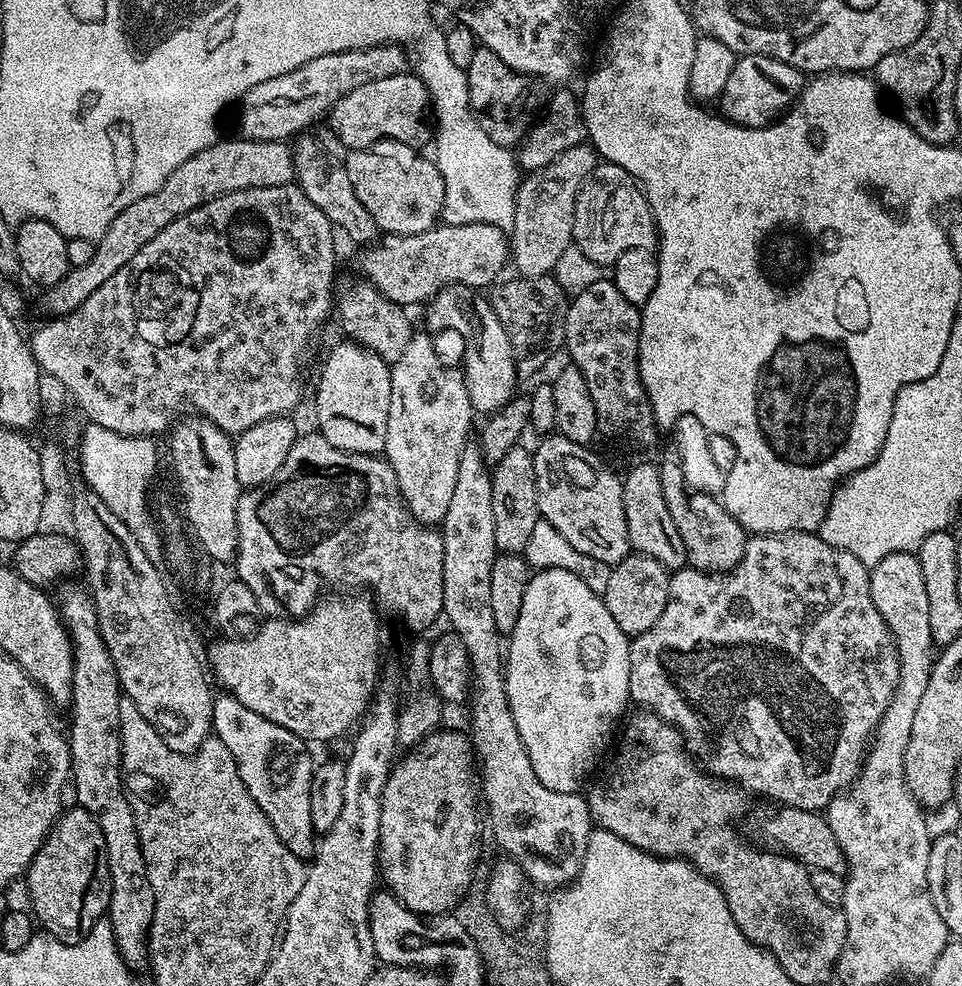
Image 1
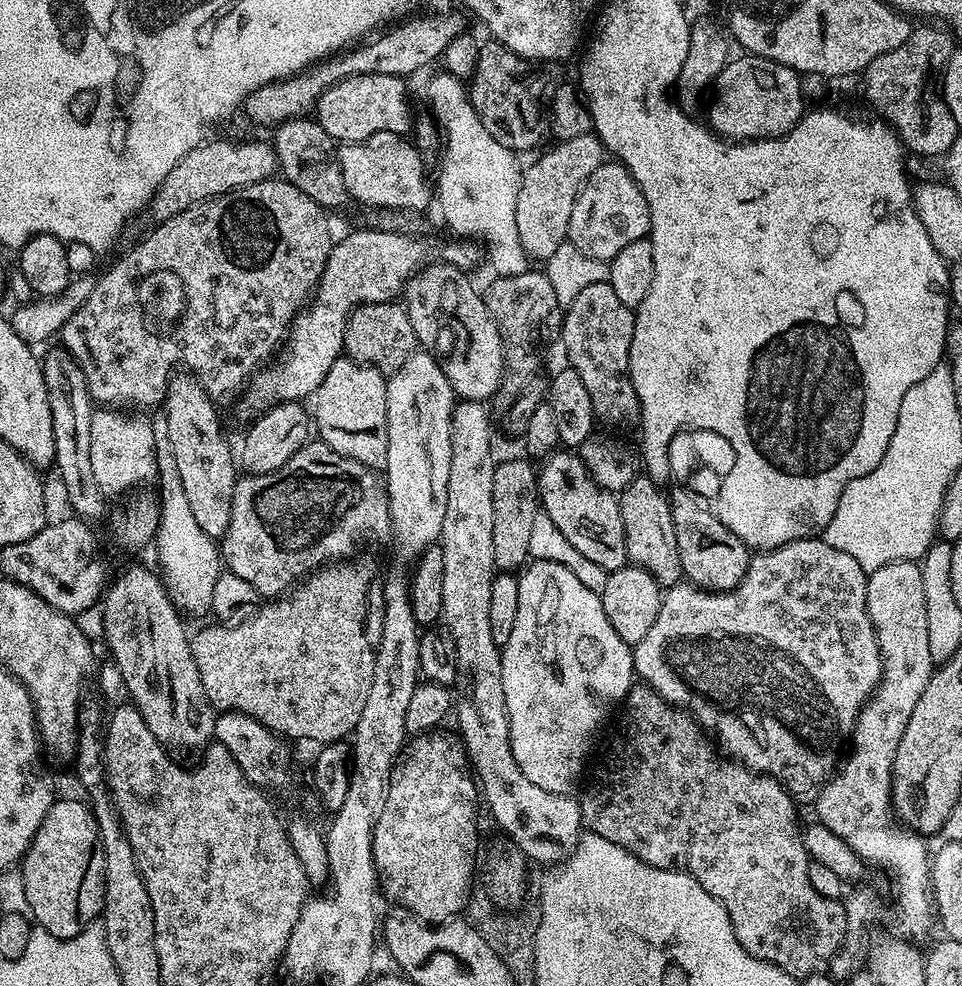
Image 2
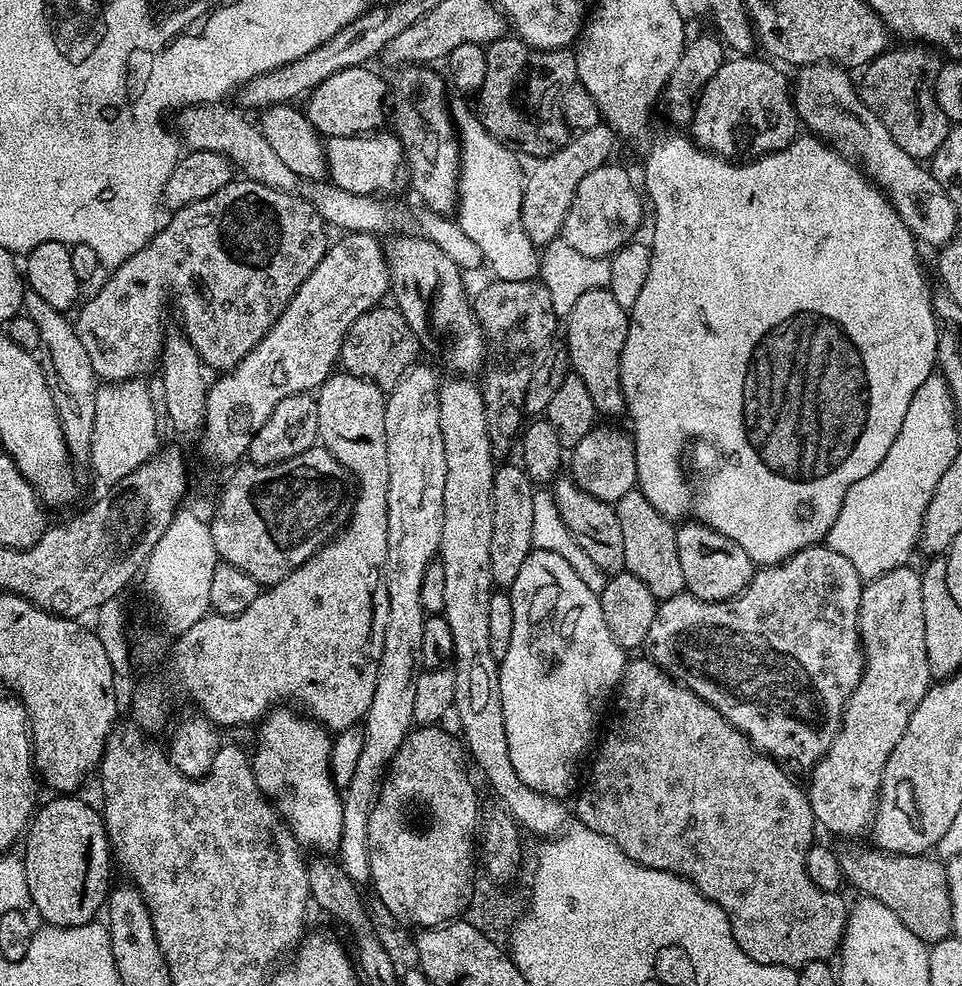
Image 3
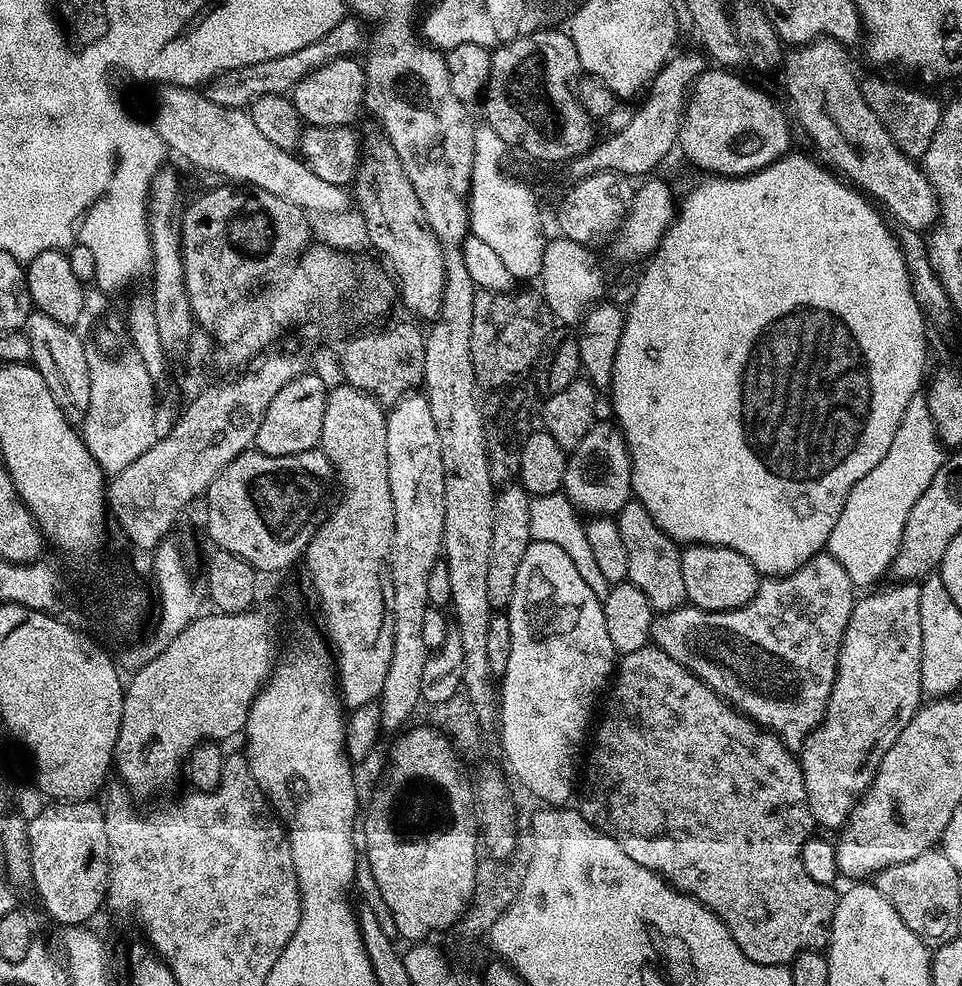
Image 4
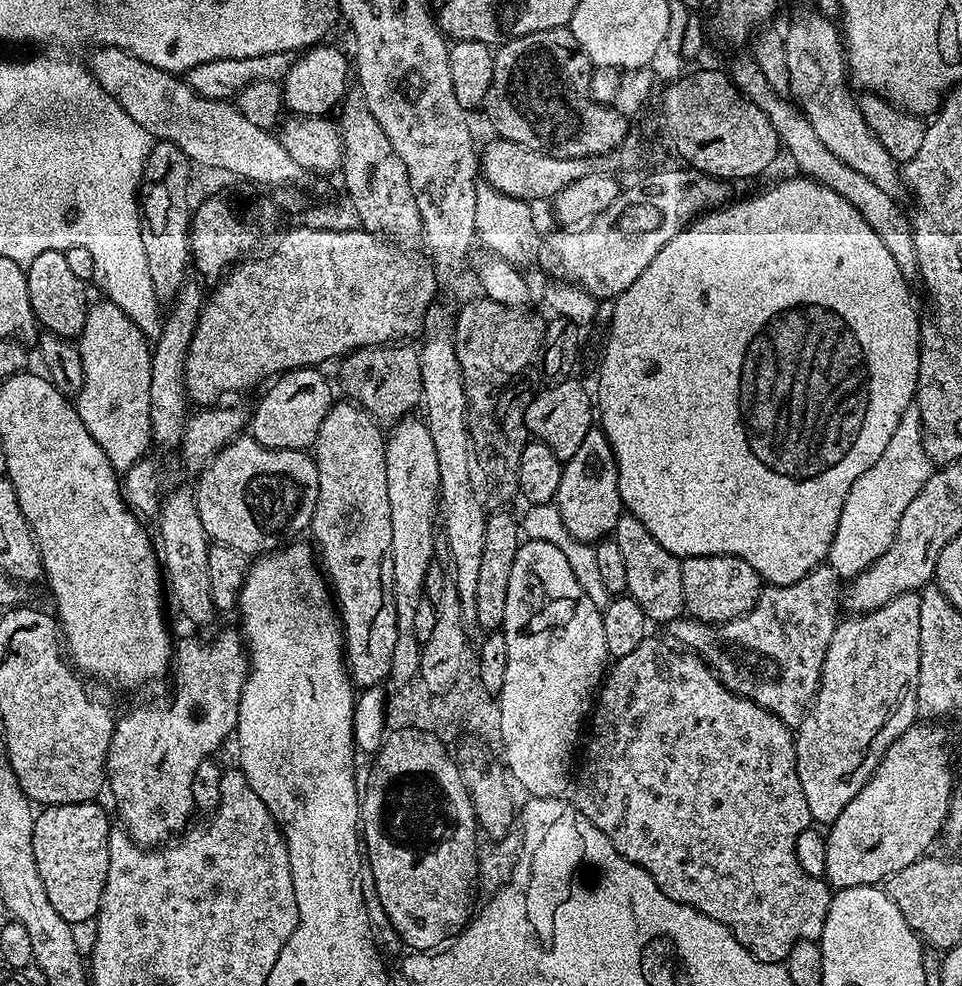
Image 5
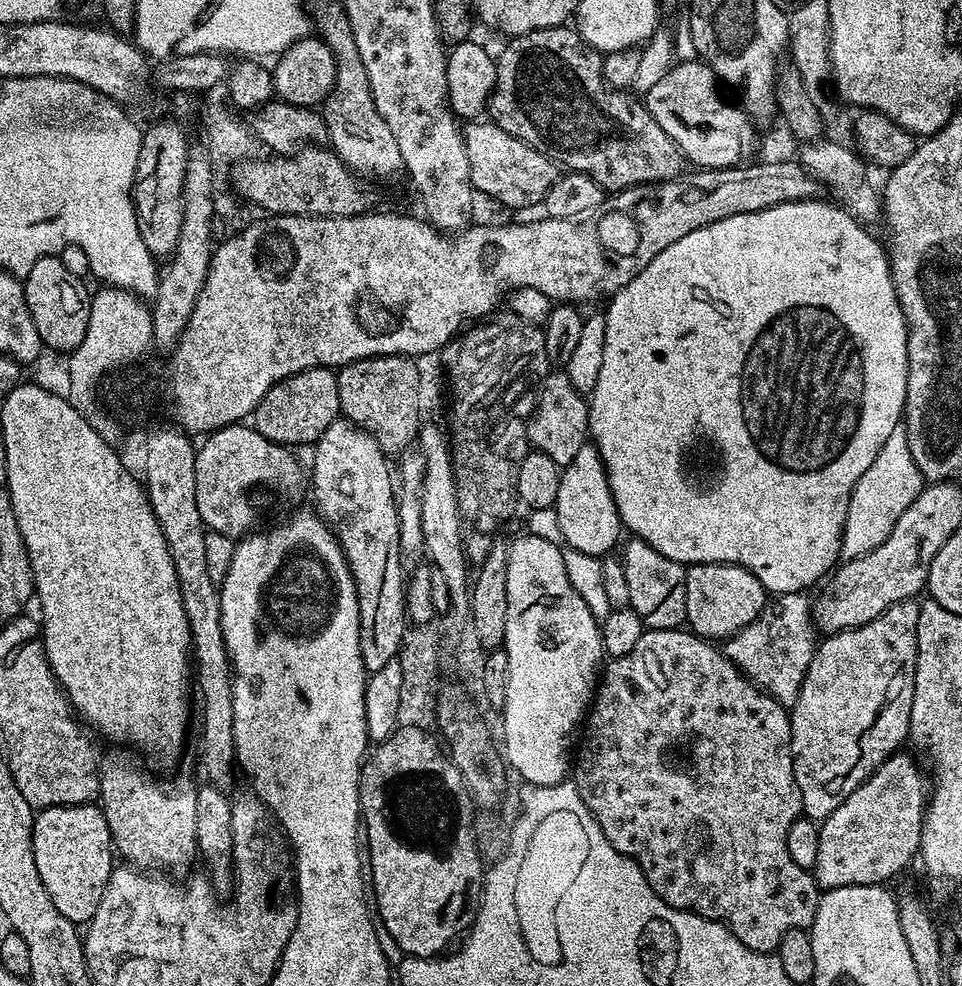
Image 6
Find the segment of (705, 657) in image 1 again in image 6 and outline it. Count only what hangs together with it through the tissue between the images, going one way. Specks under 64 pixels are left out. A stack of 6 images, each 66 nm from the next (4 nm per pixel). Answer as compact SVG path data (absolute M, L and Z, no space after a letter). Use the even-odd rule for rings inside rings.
M788 592L785 596L769 599L758 618L750 622L750 626L746 626L722 644L722 651L731 664L735 664L757 688L785 706L792 705L798 698L800 687L806 678L806 670L818 647L818 629L812 618L813 601L807 600L806 597L804 592Z

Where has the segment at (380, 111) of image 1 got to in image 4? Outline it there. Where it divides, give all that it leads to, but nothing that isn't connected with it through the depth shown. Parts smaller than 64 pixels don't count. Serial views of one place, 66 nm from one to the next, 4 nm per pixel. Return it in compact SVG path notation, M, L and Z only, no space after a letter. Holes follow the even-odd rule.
M341 58L323 64L318 70L306 74L291 90L292 101L298 110L301 121L314 128L326 126L352 126L357 122L356 115L366 104L368 76L364 64L356 58Z

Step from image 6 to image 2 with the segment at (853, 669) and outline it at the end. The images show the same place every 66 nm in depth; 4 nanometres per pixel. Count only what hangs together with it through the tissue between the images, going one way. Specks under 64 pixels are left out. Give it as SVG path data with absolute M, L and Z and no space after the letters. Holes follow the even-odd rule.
M903 560L902 562L890 562L886 566L878 566L878 570L868 573L868 585L866 586L866 610L870 614L870 622L876 631L876 637L880 643L880 657L884 663L884 669L880 675L880 685L876 687L875 692L868 697L867 704L860 709L860 717L856 719L856 728L852 731L850 737L850 747L847 749L846 755L843 757L842 763L833 772L828 783L820 790L820 795L814 801L816 807L815 819L819 823L825 824L830 830L834 830L834 834L838 834L838 838L842 838L842 842L846 842L846 846L850 846L850 850L854 850L854 854L858 854L864 859L865 865L876 868L881 868L884 872L889 872L892 875L892 884L896 887L896 917L893 918L892 924L895 935L901 938L911 938L913 941L920 942L920 939L931 930L932 924L934 928L934 901L930 891L930 848L926 845L925 837L919 834L906 834L908 836L900 836L898 829L892 825L894 822L894 807L892 801L892 767L894 766L894 754L898 750L898 742L902 742L902 734L906 734L906 722L910 722L910 714L914 714L914 706L918 706L918 698L922 698L922 690L926 690L926 682L930 682L934 671L932 655L930 654L930 641L928 631L926 630L926 598L922 591L922 574L920 573L919 563L915 560Z

